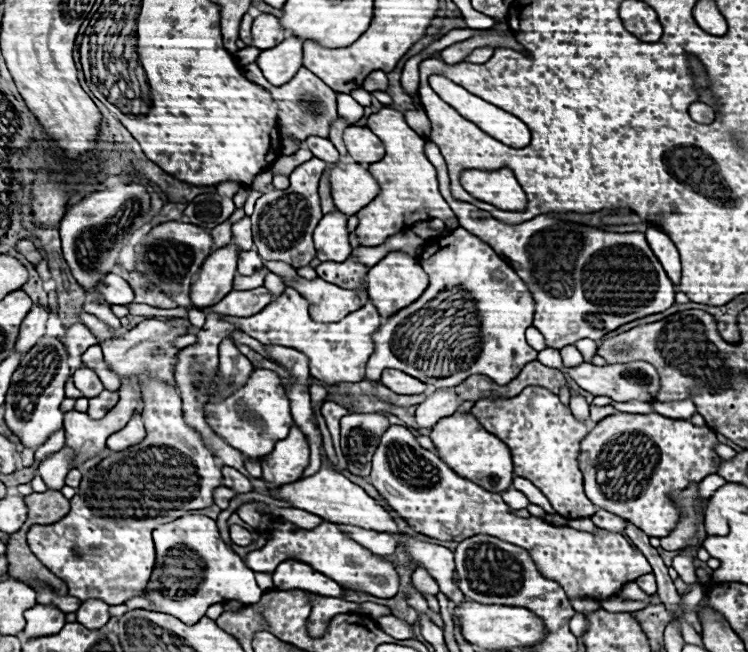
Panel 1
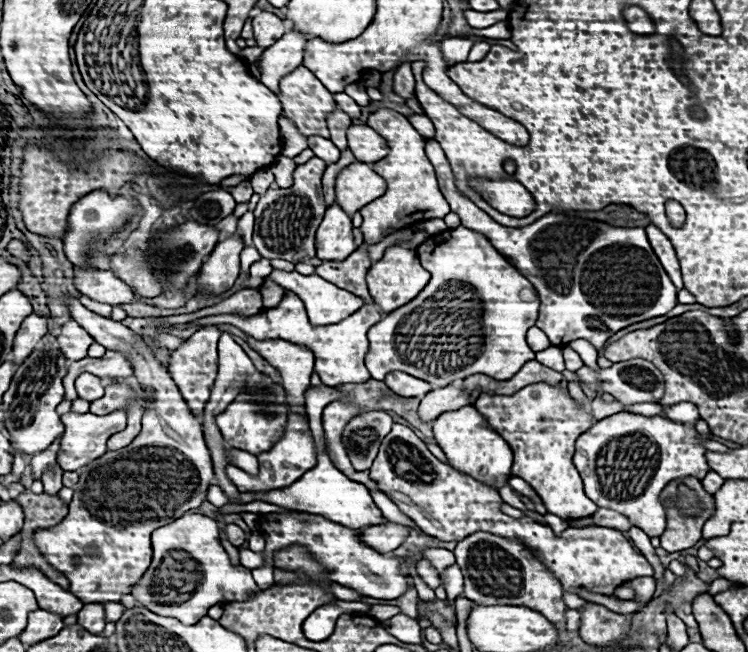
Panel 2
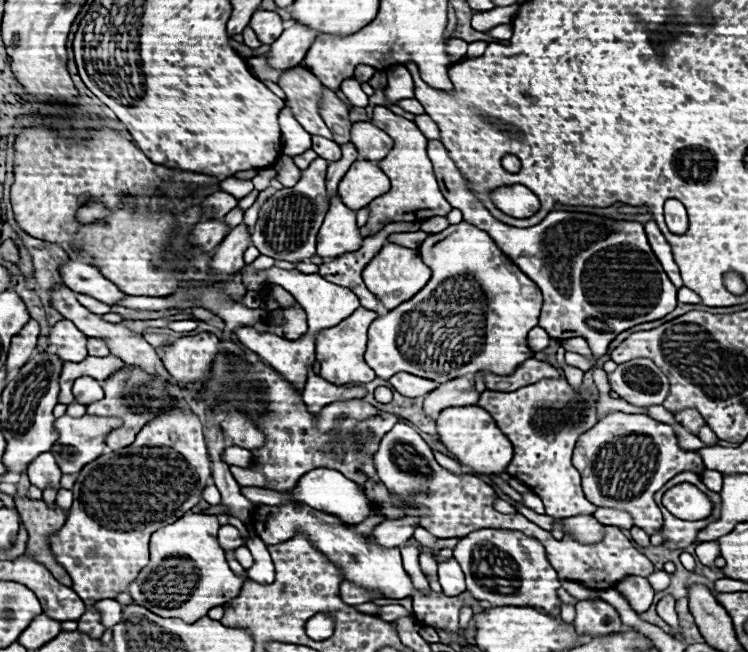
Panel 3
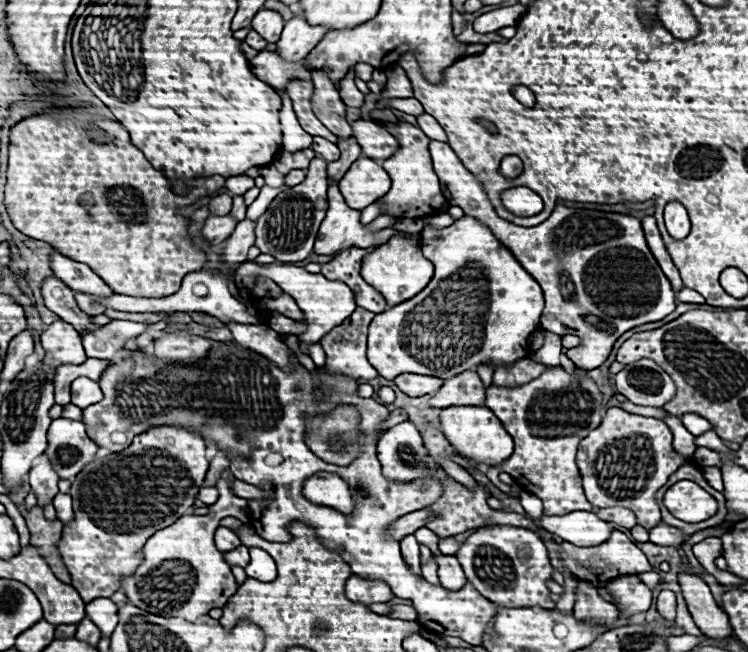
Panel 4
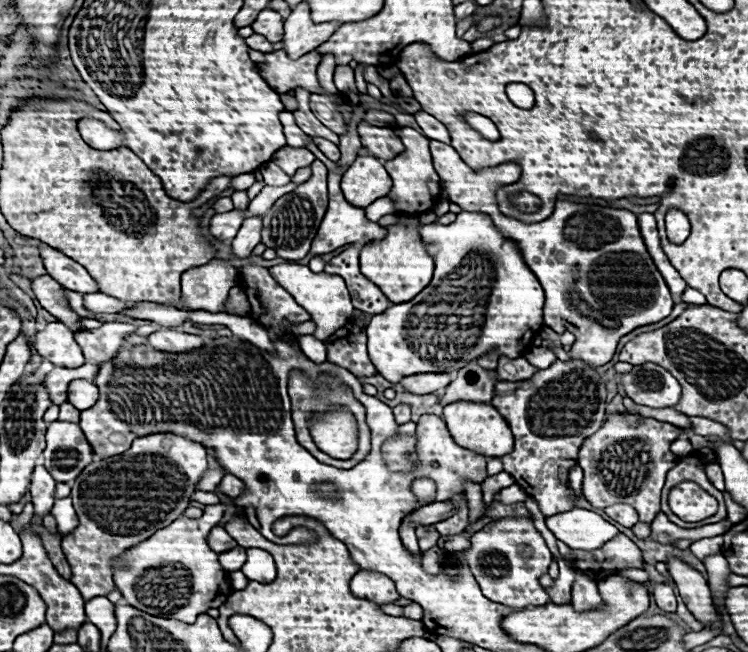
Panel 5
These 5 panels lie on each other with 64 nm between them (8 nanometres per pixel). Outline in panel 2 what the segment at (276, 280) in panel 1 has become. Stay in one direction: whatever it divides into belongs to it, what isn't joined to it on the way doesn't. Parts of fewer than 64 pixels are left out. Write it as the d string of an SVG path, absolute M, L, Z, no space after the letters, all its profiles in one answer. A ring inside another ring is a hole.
M266 280L263 283L263 289L261 290L261 295L263 298L263 308L270 309L274 308L279 304L285 294L285 290L278 286L276 283Z

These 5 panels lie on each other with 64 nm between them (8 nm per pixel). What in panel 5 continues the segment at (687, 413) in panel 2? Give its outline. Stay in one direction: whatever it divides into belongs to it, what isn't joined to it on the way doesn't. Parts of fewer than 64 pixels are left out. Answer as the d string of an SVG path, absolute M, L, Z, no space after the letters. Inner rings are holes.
M698 416L690 418L690 422L692 422L692 430L694 430L696 434L700 434L700 436L714 436L714 438L718 438L722 444L732 444L732 438L730 438L730 434L728 434L728 428L724 428L722 424L712 422L712 420L708 420L708 418L698 418Z

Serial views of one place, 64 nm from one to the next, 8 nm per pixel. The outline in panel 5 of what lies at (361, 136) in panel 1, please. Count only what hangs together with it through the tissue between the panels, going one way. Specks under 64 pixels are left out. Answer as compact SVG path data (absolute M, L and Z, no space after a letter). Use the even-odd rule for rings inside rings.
M362 122L358 126L358 132L360 132L364 148L380 160L392 160L404 152L404 144L400 136L394 132L394 128L376 128Z

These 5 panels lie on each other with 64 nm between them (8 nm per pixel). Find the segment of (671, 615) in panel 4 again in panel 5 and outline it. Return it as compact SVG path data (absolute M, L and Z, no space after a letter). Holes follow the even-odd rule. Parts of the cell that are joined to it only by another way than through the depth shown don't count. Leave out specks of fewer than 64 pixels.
M646 582L642 584L650 594L654 594L654 600L658 606L662 606L664 612L676 612L676 596L672 586L668 584L656 584L656 582Z

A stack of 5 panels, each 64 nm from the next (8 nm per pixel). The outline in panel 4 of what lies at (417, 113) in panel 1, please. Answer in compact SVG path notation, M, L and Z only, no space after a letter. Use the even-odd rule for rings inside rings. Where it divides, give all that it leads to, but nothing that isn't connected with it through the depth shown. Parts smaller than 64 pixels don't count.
M420 114L418 116L418 126L420 130L430 138L430 140L438 140L438 142L446 142L446 132L442 130L442 126L428 114Z

